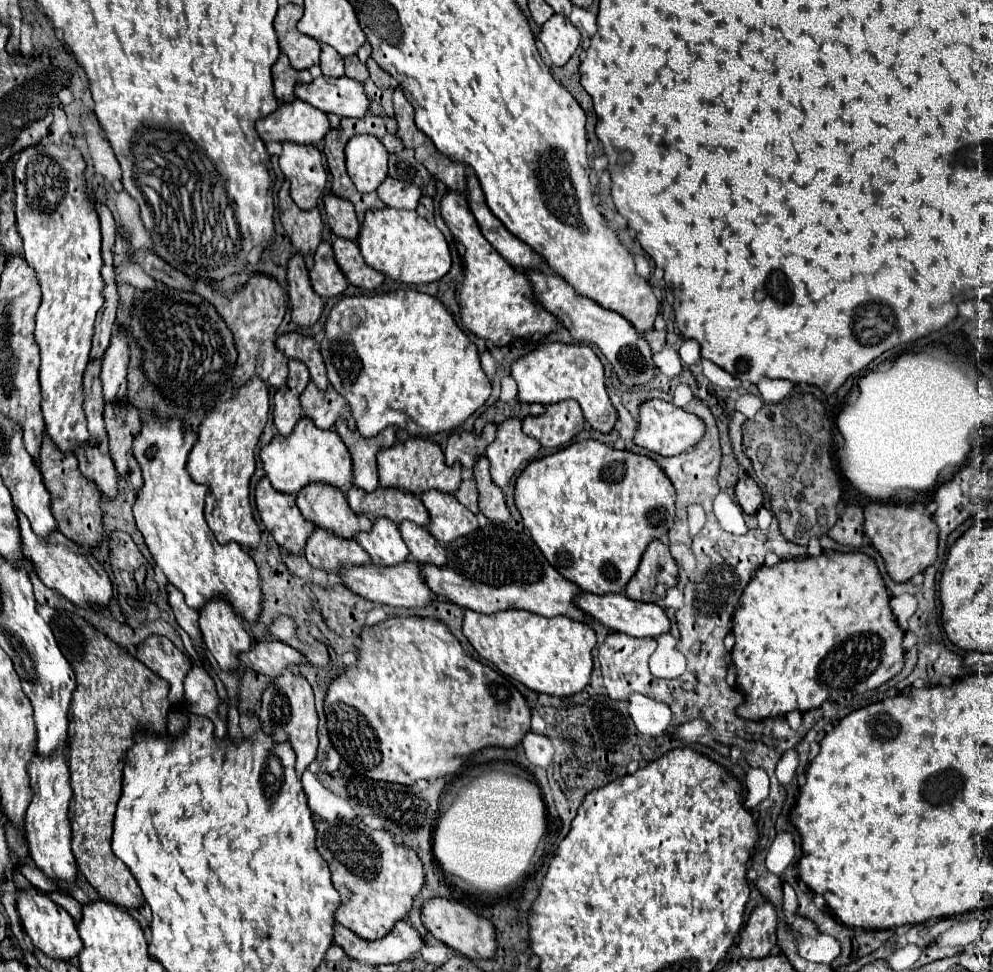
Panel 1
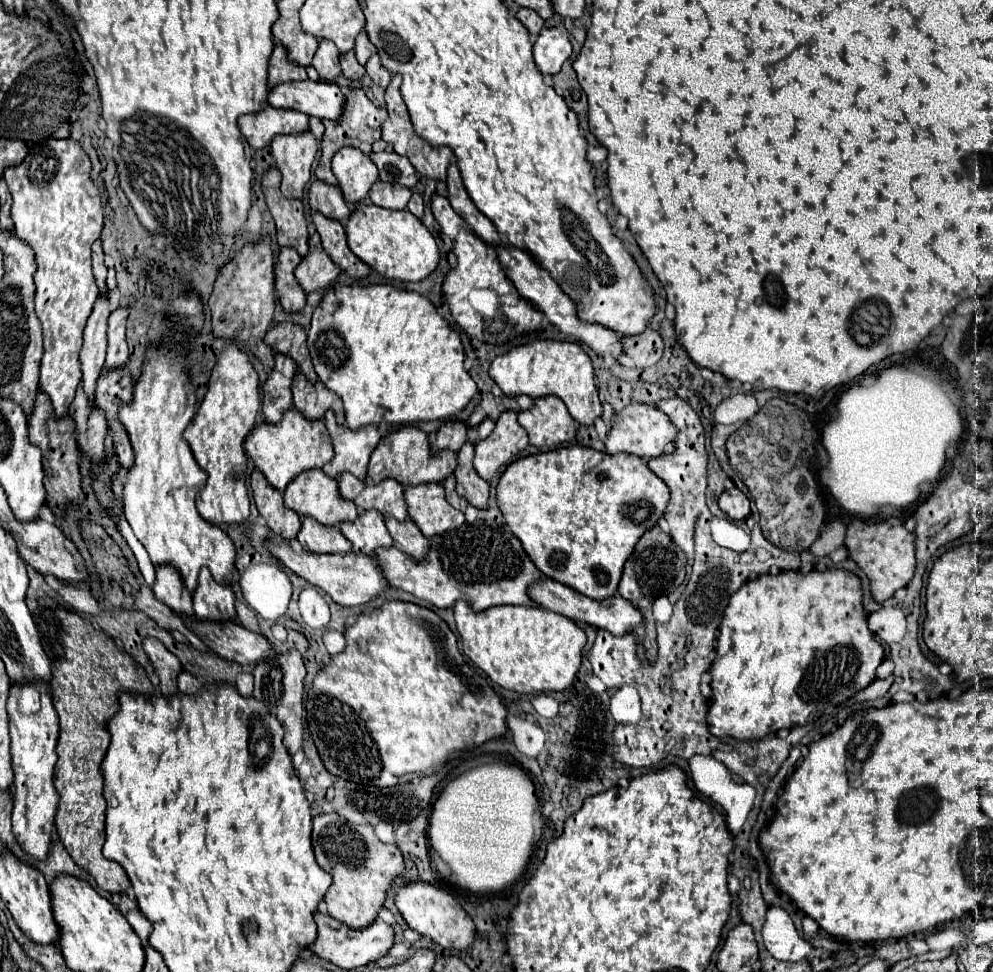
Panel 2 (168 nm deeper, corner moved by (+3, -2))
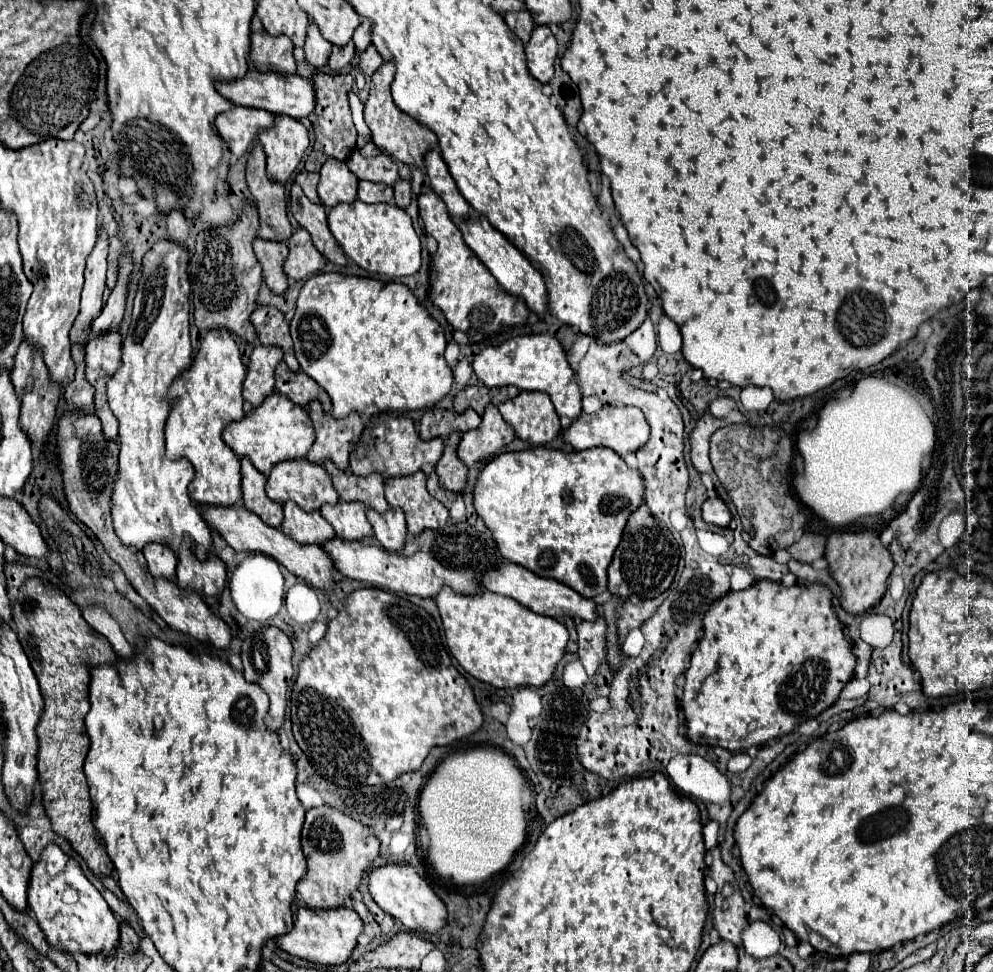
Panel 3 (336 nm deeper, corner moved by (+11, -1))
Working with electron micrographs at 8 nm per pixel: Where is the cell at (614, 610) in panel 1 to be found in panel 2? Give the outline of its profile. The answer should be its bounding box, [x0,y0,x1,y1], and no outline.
[529,577,645,635]

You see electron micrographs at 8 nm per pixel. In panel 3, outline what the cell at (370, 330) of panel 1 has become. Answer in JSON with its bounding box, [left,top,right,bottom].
[291,272,453,418]

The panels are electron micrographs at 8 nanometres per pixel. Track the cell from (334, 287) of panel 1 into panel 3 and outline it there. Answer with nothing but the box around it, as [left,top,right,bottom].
[283,228,325,280]

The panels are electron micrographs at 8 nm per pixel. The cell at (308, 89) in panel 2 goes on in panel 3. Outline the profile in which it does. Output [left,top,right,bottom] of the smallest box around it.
[215,66,315,118]

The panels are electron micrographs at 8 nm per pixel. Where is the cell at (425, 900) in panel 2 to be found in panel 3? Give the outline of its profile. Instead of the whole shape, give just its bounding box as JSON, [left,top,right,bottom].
[369,864,445,934]

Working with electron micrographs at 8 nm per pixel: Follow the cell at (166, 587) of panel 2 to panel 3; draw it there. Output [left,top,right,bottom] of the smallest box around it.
[143,542,177,580]

